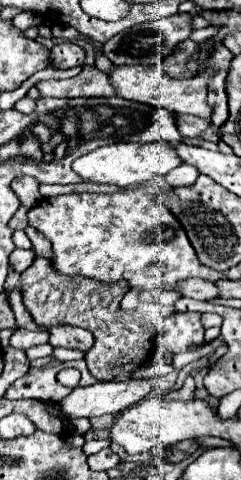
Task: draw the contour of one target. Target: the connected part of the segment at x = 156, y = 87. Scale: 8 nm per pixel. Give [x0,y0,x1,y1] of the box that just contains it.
[110,66,214,118]

